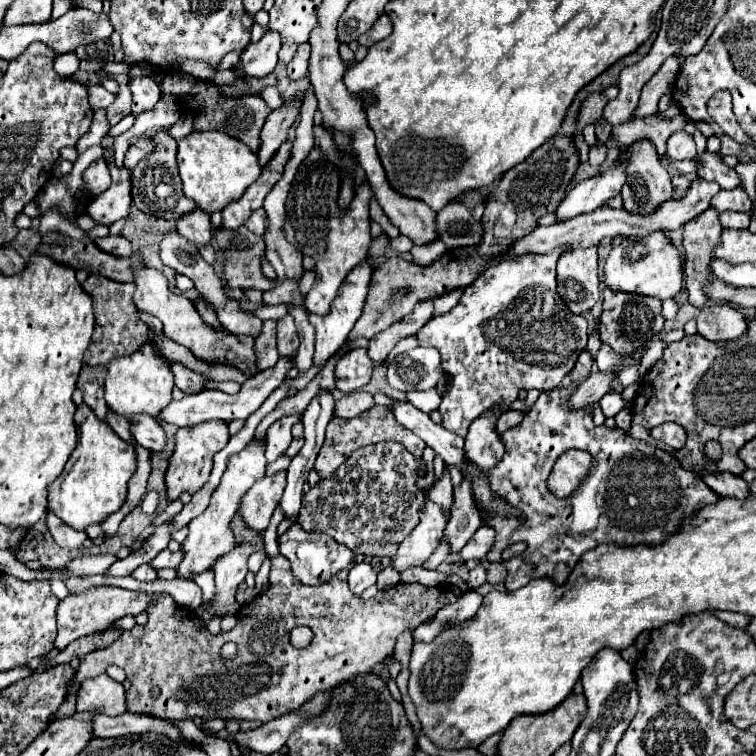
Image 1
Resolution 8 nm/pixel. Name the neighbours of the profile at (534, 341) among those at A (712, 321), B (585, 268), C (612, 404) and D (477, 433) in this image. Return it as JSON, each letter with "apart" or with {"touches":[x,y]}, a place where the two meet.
{"A":"apart","B":{"touches":[558,292]},"C":"apart","D":{"touches":[481,416]}}

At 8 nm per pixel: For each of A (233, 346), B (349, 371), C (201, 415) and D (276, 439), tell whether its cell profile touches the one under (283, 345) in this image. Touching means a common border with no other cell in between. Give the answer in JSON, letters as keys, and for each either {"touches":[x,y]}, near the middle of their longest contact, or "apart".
{"A":"apart","B":"apart","C":{"touches":[286,357]},"D":"apart"}

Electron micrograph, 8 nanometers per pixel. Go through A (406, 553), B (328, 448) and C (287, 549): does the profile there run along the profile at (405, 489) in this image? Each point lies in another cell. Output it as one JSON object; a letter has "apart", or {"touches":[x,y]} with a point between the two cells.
{"A":{"touches":[410,530]},"B":{"touches":[369,446]},"C":{"touches":[332,539]}}

